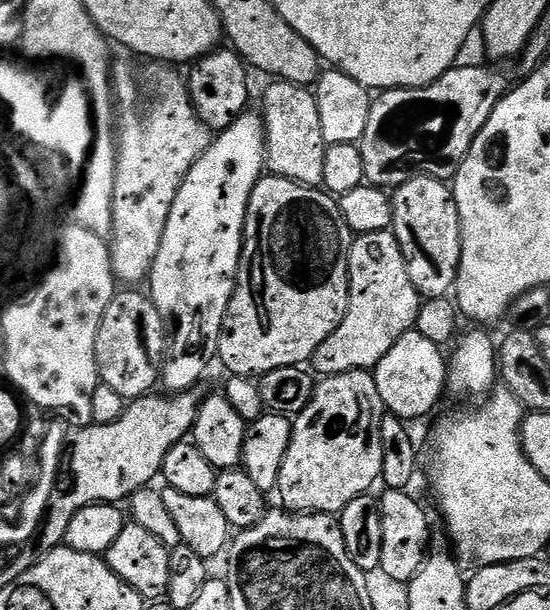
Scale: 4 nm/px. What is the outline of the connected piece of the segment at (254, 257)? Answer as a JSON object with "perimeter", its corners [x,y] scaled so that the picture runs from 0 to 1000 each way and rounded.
{"perimeter":[[[491,285],[480,287],[467,298],[460,318],[453,325],[449,356],[442,372],[442,423],[435,434],[435,457],[427,469],[427,479],[420,484],[420,493],[409,515],[405,546],[398,556],[396,589],[415,603],[420,616],[445,616],[451,620],[476,620],[489,613],[489,607],[511,607],[518,600],[535,603],[556,598],[571,585],[575,574],[620,534],[620,528],[631,513],[635,495],[635,475],[638,474],[638,444],[635,443],[635,416],[638,415],[638,397],[642,382],[627,364],[627,357],[616,343],[616,330],[611,323],[580,308],[556,308],[553,302],[542,302],[531,295],[520,295],[509,289]]]}

